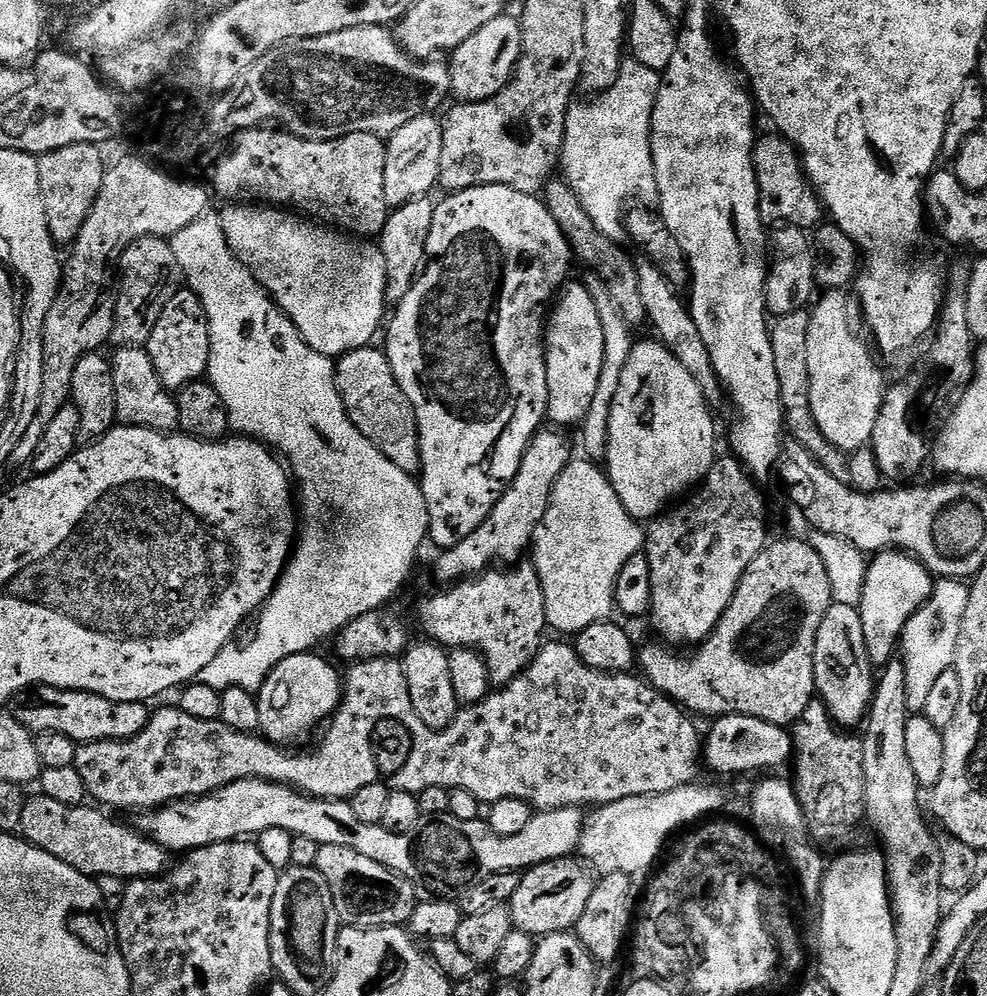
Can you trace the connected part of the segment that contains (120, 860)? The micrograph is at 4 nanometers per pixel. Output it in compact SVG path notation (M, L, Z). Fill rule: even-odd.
M29 795L24 801L19 835L38 850L54 854L58 862L66 862L66 866L74 866L74 870L93 878L112 875L131 882L161 875L169 867L170 856L162 846L158 846L135 827L127 828L126 825L111 820L107 811L96 806L88 807L84 804L62 806L62 802L54 802L54 798Z

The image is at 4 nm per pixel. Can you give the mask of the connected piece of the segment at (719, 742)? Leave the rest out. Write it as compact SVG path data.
M734 714L733 716L722 716L711 721L712 729L706 732L702 740L702 760L716 772L724 776L740 776L743 772L764 772L767 768L780 768L793 759L792 734L783 724L766 722L762 718Z

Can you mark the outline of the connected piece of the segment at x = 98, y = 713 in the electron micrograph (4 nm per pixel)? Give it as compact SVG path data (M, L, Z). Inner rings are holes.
M43 686L19 692L10 701L10 711L17 722L33 734L57 732L66 734L80 744L89 744L95 740L129 740L146 727L150 715L147 703L114 702L98 694Z

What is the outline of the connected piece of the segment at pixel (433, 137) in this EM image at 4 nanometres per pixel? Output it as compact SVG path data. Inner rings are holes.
M425 114L414 118L414 122L406 122L394 135L386 140L386 182L382 187L386 190L386 202L389 209L401 208L406 202L423 200L428 191L440 183L440 167L442 166L442 134L443 123L435 115Z

